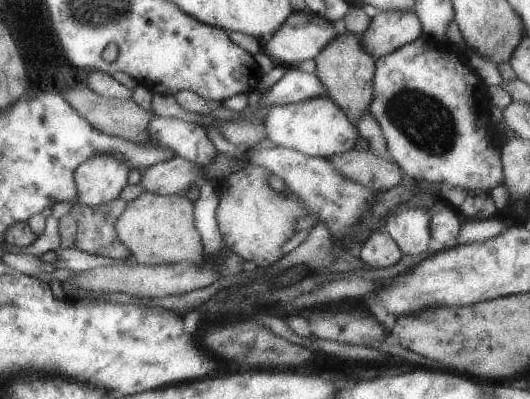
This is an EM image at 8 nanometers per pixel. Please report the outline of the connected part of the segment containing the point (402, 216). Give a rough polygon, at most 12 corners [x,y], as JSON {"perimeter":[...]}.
{"perimeter":[[399,207],[383,230],[402,255],[427,251],[424,207]]}

